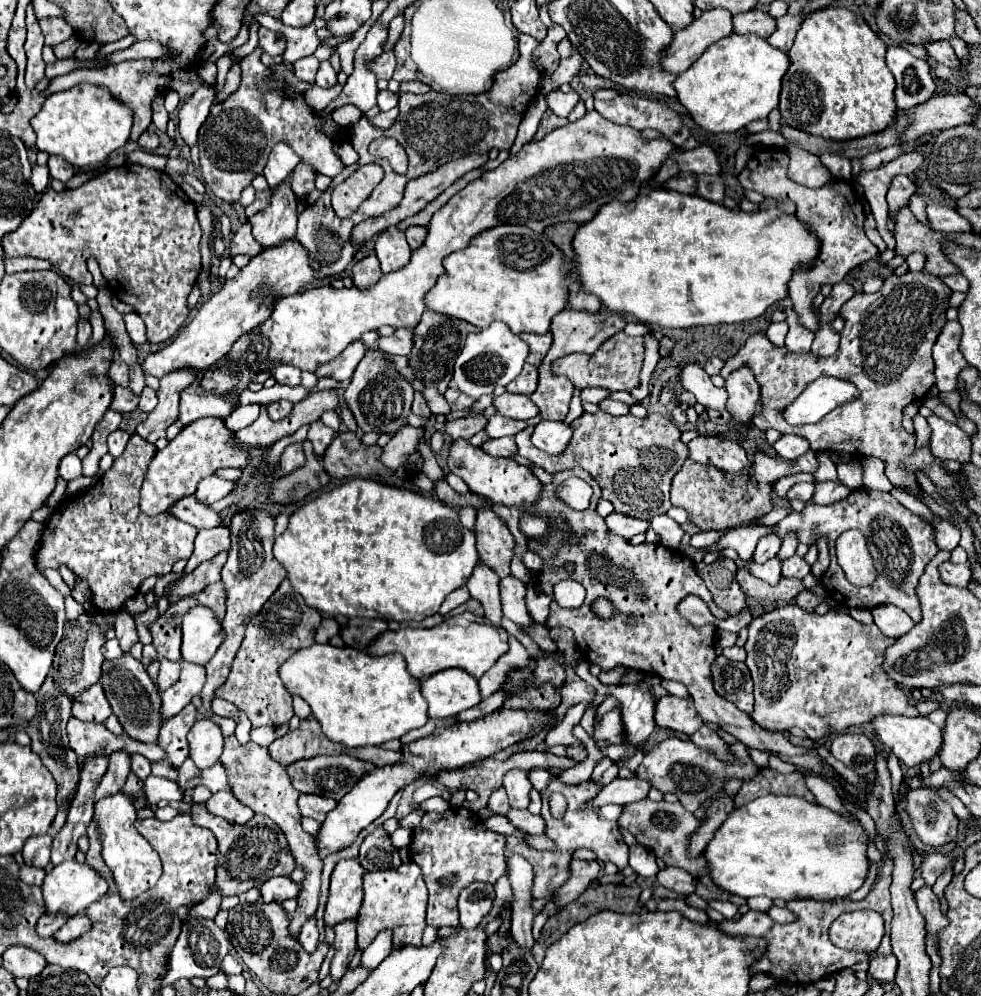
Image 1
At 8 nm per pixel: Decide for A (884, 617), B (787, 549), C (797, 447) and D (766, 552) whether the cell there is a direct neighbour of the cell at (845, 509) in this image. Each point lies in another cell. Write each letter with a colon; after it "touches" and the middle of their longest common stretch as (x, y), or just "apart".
A: touches (899, 609)
B: touches (795, 533)
C: apart
D: touches (777, 534)

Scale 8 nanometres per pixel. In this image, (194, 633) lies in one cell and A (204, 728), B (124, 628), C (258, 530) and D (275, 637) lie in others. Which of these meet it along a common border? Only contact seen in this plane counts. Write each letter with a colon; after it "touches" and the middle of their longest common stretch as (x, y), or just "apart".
A: apart
B: apart
C: touches (221, 642)
D: apart

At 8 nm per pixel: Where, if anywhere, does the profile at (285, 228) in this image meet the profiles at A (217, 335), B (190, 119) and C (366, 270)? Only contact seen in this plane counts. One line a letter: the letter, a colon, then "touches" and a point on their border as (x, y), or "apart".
A: touches (279, 245)
B: apart
C: apart

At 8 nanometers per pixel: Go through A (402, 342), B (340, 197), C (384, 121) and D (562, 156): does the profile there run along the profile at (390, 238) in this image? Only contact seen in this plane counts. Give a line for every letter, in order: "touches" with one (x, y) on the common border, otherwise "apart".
A: apart
B: apart
C: apart
D: touches (402, 267)

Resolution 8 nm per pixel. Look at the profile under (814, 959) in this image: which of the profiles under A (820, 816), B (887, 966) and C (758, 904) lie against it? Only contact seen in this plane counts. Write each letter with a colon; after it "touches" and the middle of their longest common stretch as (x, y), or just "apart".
A: touches (816, 899)
B: touches (883, 954)
C: touches (758, 911)

